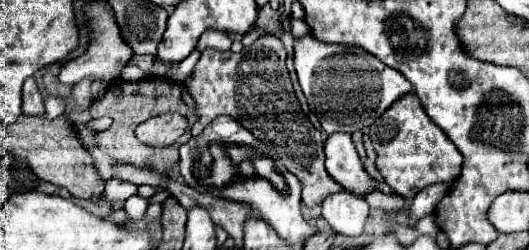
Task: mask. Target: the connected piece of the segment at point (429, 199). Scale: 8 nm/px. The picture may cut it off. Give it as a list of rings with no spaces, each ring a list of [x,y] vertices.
[[[438,183],[438,185],[430,185],[430,187],[418,191],[418,195],[414,195],[414,201],[410,201],[410,207],[408,207],[408,225],[414,227],[422,217],[432,215],[438,199],[442,199],[446,195],[448,187],[450,185]]]

